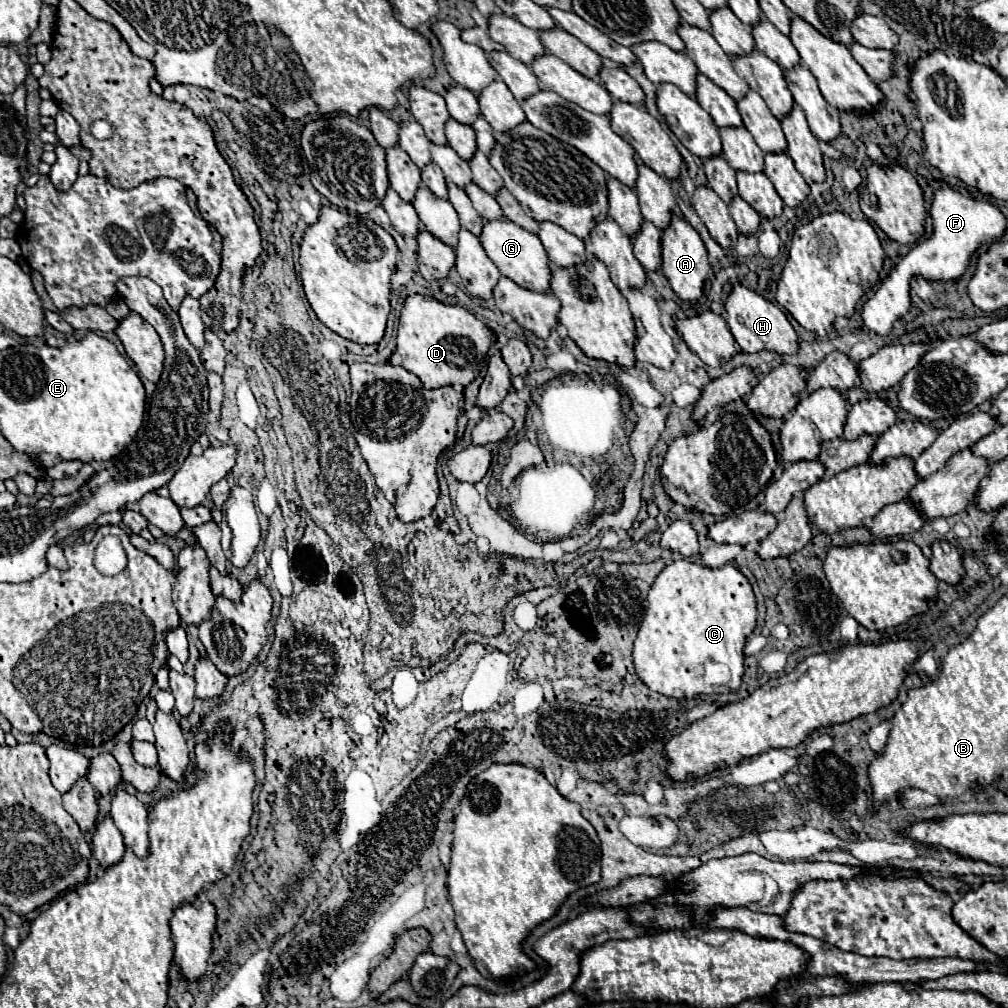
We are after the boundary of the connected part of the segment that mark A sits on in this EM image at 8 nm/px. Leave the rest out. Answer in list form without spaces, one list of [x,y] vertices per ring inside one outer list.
[[[679,214],[673,216],[667,230],[663,230],[663,276],[669,280],[675,296],[685,302],[697,302],[703,296],[703,286],[709,276],[709,262],[707,262],[707,250],[701,240],[701,236],[693,230],[689,222],[685,222]]]

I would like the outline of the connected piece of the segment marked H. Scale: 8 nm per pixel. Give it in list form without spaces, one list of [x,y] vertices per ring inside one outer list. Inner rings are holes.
[[[735,286],[729,300],[725,302],[725,310],[727,310],[727,324],[731,334],[735,336],[737,344],[741,346],[743,352],[747,354],[755,354],[755,352],[777,352],[779,356],[791,356],[797,354],[799,350],[799,342],[797,342],[797,334],[791,326],[791,322],[787,320],[787,316],[775,306],[771,304],[767,298],[759,296],[757,292],[745,288],[745,286]]]

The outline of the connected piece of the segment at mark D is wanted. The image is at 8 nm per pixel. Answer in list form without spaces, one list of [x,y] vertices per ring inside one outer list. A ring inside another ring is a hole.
[[[407,296],[399,316],[397,352],[403,358],[401,366],[419,376],[425,388],[467,386],[479,376],[491,344],[491,330],[469,310],[443,304],[431,296]]]

